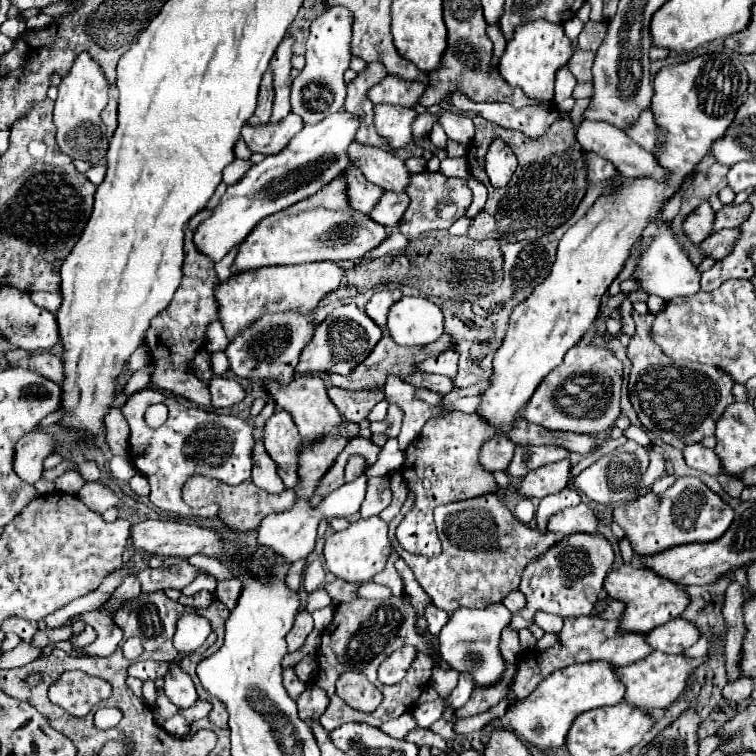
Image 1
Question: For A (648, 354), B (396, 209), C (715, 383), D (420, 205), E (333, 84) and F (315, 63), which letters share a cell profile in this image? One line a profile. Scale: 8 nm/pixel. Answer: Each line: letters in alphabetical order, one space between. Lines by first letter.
A C
B
D
E F

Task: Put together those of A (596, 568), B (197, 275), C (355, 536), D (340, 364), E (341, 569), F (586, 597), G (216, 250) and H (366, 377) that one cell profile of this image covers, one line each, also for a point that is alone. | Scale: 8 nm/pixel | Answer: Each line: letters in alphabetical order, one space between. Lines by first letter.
A F
B
C E
D
G
H

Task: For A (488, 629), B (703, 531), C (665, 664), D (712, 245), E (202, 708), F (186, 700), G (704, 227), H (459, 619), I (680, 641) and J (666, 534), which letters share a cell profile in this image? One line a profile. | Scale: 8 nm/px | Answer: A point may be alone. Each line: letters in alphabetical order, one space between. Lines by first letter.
A H
B J
C
D
E
F
G
I

